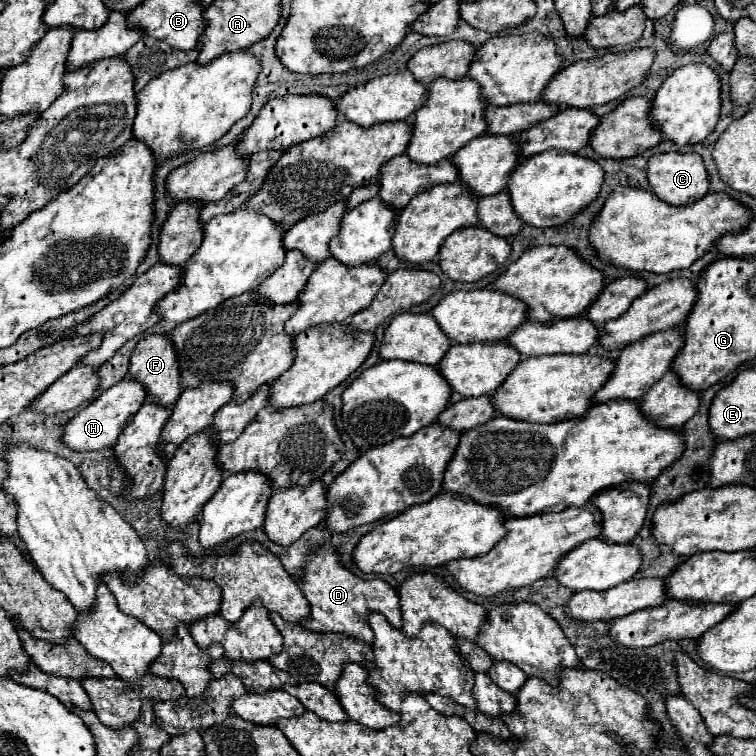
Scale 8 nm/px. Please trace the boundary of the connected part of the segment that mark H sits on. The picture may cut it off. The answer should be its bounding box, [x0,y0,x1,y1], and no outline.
[62,378,146,452]

